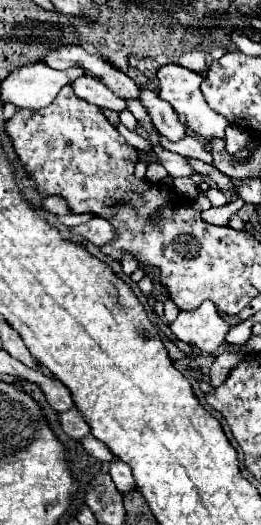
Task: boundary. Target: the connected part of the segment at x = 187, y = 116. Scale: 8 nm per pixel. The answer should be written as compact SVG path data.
M166 64L166 66L158 68L158 82L160 82L158 96L162 100L170 102L170 106L176 110L176 114L180 116L180 120L186 122L188 128L192 128L200 138L204 138L206 142L212 142L216 138L220 138L220 140L226 138L224 130L228 126L228 120L222 118L222 116L218 116L218 112L214 112L206 104L206 100L204 100L204 96L200 92L200 84L202 84L202 76L200 74L188 70L184 66L180 66L180 64Z

